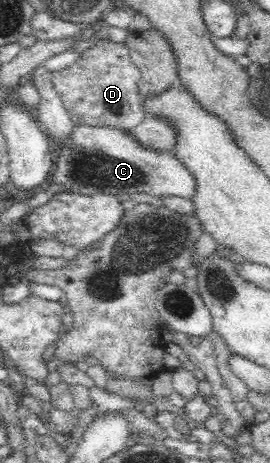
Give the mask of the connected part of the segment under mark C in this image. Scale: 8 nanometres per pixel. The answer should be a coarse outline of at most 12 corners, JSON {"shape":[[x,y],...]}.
{"shape":[[76,125],[53,183],[80,194],[192,200],[174,154]]}

